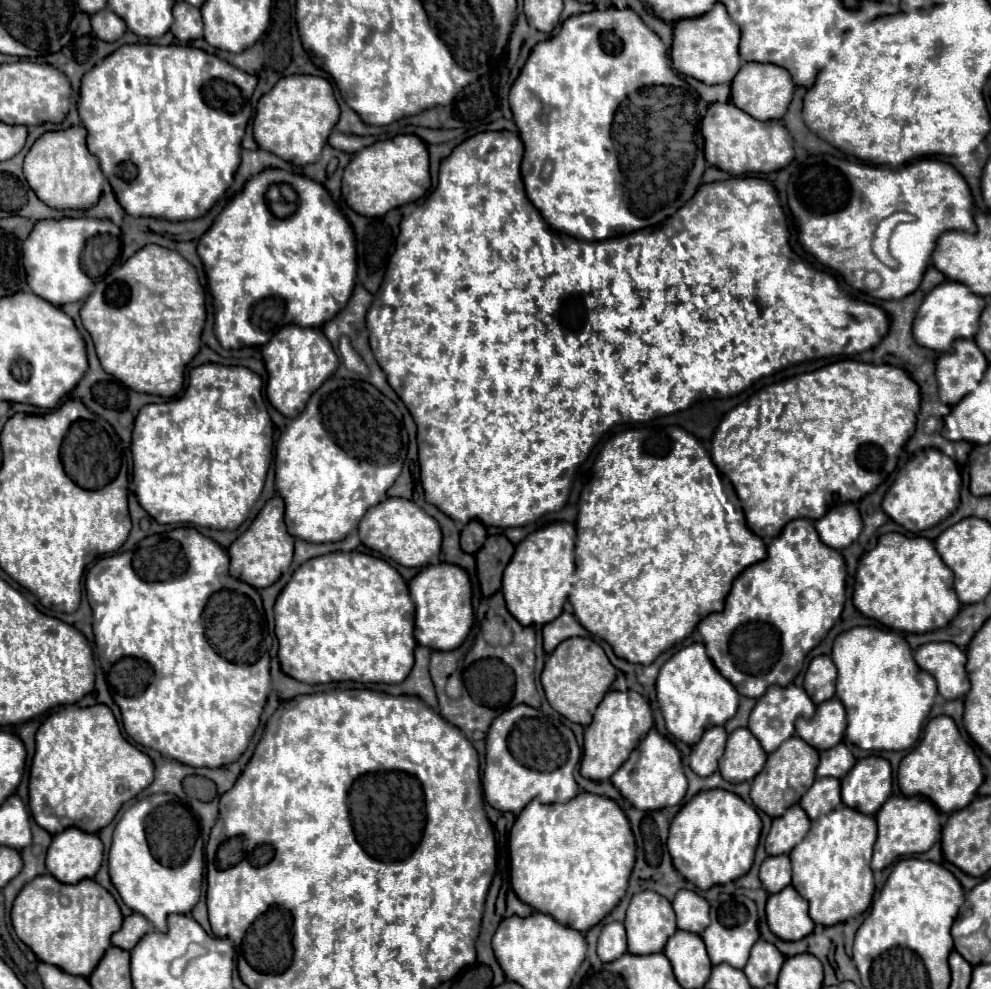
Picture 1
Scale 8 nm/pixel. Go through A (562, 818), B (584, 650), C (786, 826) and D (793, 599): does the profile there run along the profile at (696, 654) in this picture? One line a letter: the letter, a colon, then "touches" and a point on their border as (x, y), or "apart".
A: apart
B: apart
C: apart
D: touches (719, 670)

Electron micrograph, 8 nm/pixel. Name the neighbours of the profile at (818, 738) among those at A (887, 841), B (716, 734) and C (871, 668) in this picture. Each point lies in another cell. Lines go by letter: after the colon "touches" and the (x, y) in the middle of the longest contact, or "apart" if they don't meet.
A: apart
B: apart
C: touches (845, 715)

